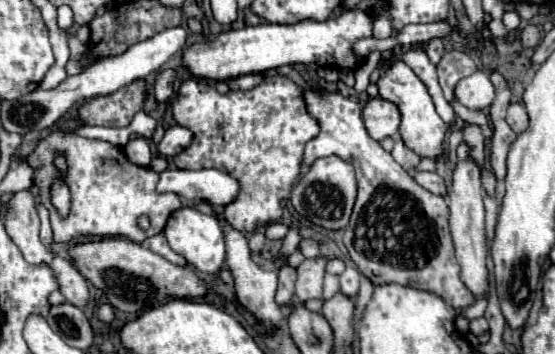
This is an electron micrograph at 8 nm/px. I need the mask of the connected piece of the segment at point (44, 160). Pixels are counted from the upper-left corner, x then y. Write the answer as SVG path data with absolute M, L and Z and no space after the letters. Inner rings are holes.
M54 131L44 137L36 151L28 157L28 163L36 171L34 183L40 187L40 197L46 209L50 211L50 223L54 231L54 239L60 243L72 243L78 237L106 237L118 235L126 237L134 243L142 243L146 237L160 233L176 209L182 207L180 197L174 193L154 193L154 185L158 181L158 173L150 167L134 165L126 159L120 147L114 147L106 141L92 141L78 135L68 135L62 131ZM62 155L66 159L66 173L60 173L54 165L54 159ZM62 179L72 197L70 213L66 219L58 215L58 209L50 201L52 185ZM140 215L150 217L150 229L138 229L136 221Z

